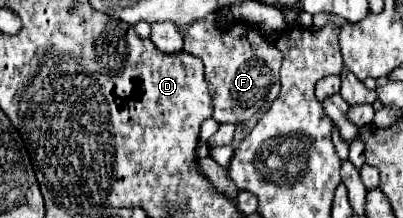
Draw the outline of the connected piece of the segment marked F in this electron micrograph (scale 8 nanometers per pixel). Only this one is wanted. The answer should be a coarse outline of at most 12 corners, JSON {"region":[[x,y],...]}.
{"region":[[197,20],[185,52],[205,64],[219,124],[267,112],[281,50],[245,20]]}

